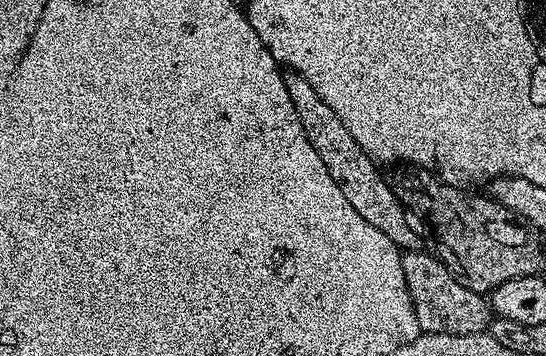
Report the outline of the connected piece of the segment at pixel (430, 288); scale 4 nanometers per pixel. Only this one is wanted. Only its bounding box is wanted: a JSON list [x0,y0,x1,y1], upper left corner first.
[415,252,493,334]

